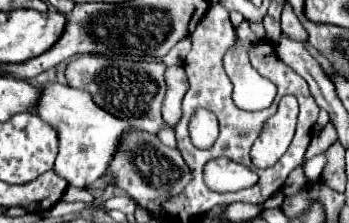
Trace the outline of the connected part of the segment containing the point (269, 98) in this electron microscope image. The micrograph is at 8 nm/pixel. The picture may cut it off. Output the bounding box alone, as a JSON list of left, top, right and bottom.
[224,20,276,110]

